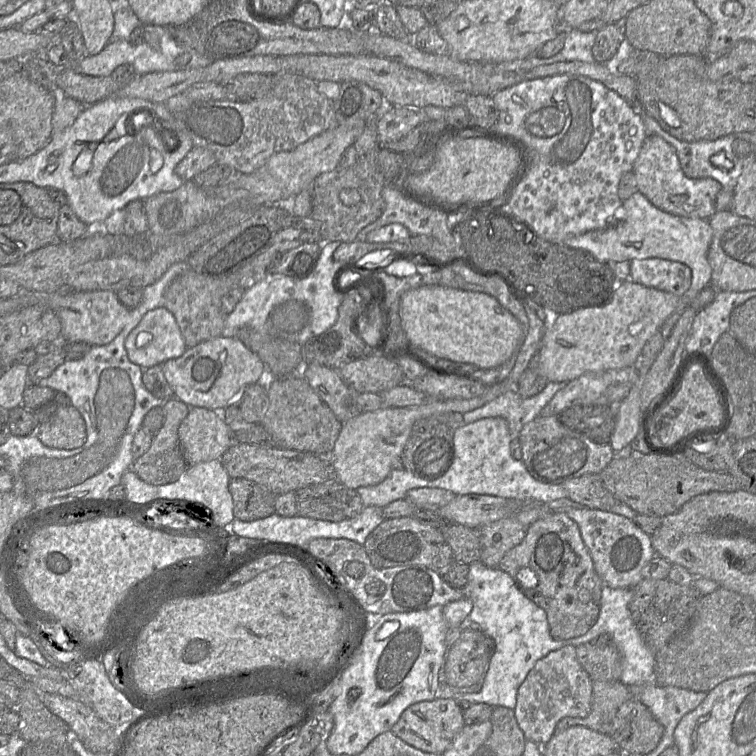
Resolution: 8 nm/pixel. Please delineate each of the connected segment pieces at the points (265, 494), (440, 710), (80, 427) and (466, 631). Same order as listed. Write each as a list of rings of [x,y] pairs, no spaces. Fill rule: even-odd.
[[[233,478],[230,479],[229,491],[236,519],[254,521],[275,513],[276,495],[264,486],[245,478]]]
[[[453,699],[421,701],[407,707],[391,732],[407,744],[427,753],[443,754],[464,727],[463,710]]]
[[[58,405],[47,420],[38,424],[36,436],[50,448],[74,449],[85,442],[86,424],[75,407]]]
[[[464,625],[459,637],[451,646],[446,661],[445,677],[450,686],[467,688],[476,684],[482,676],[485,677],[490,664],[489,638],[478,627]]]

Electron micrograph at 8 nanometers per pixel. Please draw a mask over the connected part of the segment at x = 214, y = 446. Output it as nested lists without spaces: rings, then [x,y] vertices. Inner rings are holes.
[[[189,407],[187,417],[178,429],[178,438],[183,456],[188,465],[220,459],[234,443],[234,431],[216,414],[215,411]]]

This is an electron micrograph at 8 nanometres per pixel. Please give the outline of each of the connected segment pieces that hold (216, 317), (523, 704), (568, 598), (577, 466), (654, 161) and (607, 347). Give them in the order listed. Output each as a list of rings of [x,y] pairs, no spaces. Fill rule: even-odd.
[[[299,239],[273,243],[266,251],[246,263],[245,267],[237,273],[206,276],[190,269],[175,278],[165,291],[164,307],[175,317],[187,348],[222,336],[229,315],[223,312],[223,296],[236,287],[243,287],[246,290],[265,278],[270,273],[270,266],[275,260],[287,251],[298,247],[301,243]]]
[[[566,645],[538,660],[519,687],[514,714],[527,740],[547,744],[561,719],[589,714],[593,681],[579,663],[576,648]]]
[[[550,511],[532,523],[524,539],[501,559],[498,568],[511,576],[518,589],[547,614],[550,634],[555,640],[567,640],[586,634],[600,612],[603,582],[594,568],[578,525],[564,512]]]
[[[538,416],[522,428],[519,441],[522,461],[529,473],[547,484],[562,484],[584,474],[600,474],[614,459],[610,443],[597,444],[584,435],[565,427],[557,416]]]
[[[647,134],[632,172],[636,179],[637,190],[657,208],[670,214],[709,219],[716,209],[716,198],[722,186],[712,178],[691,178],[685,175],[677,153],[672,145],[657,135]]]
[[[631,280],[616,284],[613,298],[604,307],[568,314],[545,309],[545,332],[536,354],[538,372],[548,382],[569,382],[586,373],[634,366],[645,344],[674,313],[684,309],[683,296],[646,287]]]

